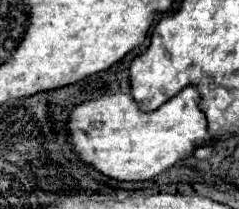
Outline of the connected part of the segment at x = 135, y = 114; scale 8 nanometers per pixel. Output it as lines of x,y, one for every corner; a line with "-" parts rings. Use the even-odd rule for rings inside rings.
196,87
182,89
174,99
166,101
152,113
142,113
128,93
102,95
76,105
68,119
70,143
82,157
82,163
94,167
102,175
116,181
148,181
170,169
176,161
194,153
196,145
210,139
206,117
202,115

